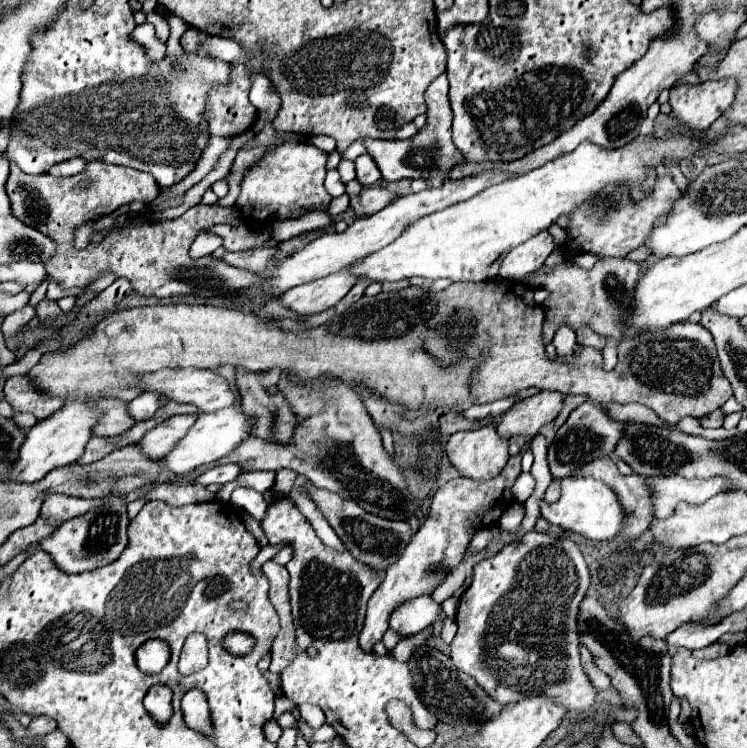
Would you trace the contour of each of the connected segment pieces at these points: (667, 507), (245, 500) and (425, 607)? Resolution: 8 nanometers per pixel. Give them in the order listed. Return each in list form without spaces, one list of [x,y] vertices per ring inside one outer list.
[[[655,477],[651,479],[655,497],[653,497],[653,509],[657,519],[667,519],[671,511],[675,511],[679,501],[699,505],[711,499],[713,495],[727,491],[731,483],[723,477],[711,477],[711,479],[685,479],[685,477]]]
[[[251,488],[235,489],[235,503],[237,507],[243,507],[245,511],[261,522],[268,507],[263,495]]]
[[[419,597],[409,603],[403,603],[399,611],[395,611],[389,619],[389,627],[397,631],[401,637],[415,635],[425,627],[431,627],[441,613],[441,605],[431,597]]]

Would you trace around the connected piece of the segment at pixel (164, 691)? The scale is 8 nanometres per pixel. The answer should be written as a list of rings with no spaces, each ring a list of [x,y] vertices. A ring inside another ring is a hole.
[[[165,685],[151,687],[149,693],[145,695],[143,705],[149,711],[149,715],[157,721],[157,725],[165,725],[171,719],[171,715],[173,715],[173,709],[171,709],[171,689],[165,687]]]

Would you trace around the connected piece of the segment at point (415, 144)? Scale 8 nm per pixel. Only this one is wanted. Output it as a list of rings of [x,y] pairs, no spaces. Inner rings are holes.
[[[439,75],[429,89],[425,91],[425,101],[427,101],[427,123],[425,127],[411,139],[407,141],[379,141],[379,139],[371,139],[371,137],[363,137],[361,141],[367,147],[367,153],[375,159],[381,175],[385,181],[397,181],[397,179],[427,179],[431,187],[439,187],[447,177],[449,177],[449,169],[457,163],[463,163],[463,155],[459,155],[459,151],[455,149],[453,141],[451,141],[451,107],[449,107],[449,83],[445,75]],[[445,161],[449,161],[449,169],[439,169],[445,167]],[[443,171],[443,173],[439,173]]]

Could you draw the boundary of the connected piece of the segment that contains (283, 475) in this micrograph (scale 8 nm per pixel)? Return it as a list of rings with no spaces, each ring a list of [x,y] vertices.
[[[279,469],[279,471],[275,471],[276,478],[275,478],[275,485],[273,487],[273,491],[277,493],[273,493],[276,497],[288,497],[289,491],[293,486],[297,474],[288,469]]]

